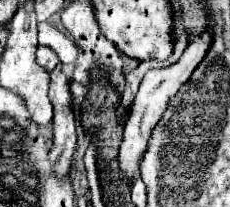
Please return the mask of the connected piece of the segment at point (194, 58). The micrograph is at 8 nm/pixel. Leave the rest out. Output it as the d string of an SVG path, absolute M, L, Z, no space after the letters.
M209 28L201 34L201 36L195 36L189 46L185 48L185 52L181 54L181 58L171 64L171 66L165 66L165 68L157 68L157 70L149 70L143 80L141 80L141 86L139 86L139 92L129 108L129 116L125 120L125 126L123 126L123 140L119 144L119 154L117 154L117 162L119 162L119 168L123 172L123 176L133 182L133 178L137 176L139 172L139 162L147 150L147 144L151 140L151 134L153 134L153 128L155 124L161 120L169 100L179 92L179 88L191 78L193 70L197 68L197 64L203 60L205 56L205 48L209 48Z

